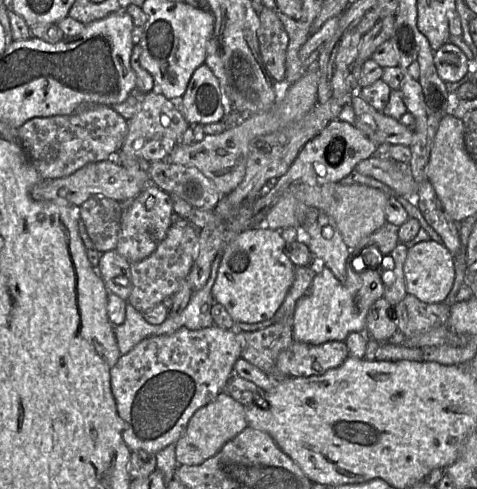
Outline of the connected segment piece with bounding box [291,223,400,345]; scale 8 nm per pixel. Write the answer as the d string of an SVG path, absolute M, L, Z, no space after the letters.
M385 223L350 250L344 282L340 282L327 267L319 266L312 284L298 300L291 317L293 340L320 345L329 341L345 341L352 332L364 333L369 309L377 300L383 298L384 256L388 256L399 243L398 227Z

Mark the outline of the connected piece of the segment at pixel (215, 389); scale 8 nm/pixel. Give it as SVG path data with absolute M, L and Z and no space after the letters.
M212 325L210 327L200 330L190 330L187 327L182 327L178 331L162 336L152 336L139 342L134 348L131 349L127 354L121 355L117 364L111 370L111 389L114 395L117 412L123 421L123 441L130 449L130 451L145 450L151 454L157 454L169 445L175 445L178 439L182 436L189 420L193 414L203 406L207 405L215 399L215 397L225 392L227 383L234 374L234 365L240 358L241 348L237 340L237 330L225 330Z

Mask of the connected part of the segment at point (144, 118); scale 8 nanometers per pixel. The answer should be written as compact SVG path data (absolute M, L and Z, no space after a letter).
M153 91L142 96L139 111L128 121L128 131L119 152L149 162L167 160L174 147L182 143L182 136L189 126L176 103Z

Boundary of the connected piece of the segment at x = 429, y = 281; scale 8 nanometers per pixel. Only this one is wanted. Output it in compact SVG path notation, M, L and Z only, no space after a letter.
M420 242L408 250L404 276L408 294L425 303L444 302L456 276L453 255L443 244Z

